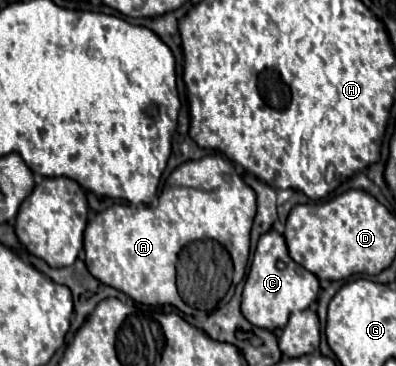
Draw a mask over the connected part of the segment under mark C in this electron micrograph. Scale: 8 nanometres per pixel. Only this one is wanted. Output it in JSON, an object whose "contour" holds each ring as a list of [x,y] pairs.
{"contour":[[[271,229],[269,233],[263,233],[257,243],[253,263],[249,267],[249,275],[243,289],[241,313],[251,325],[275,331],[287,325],[287,319],[291,313],[307,309],[317,299],[319,289],[321,287],[317,277],[289,257],[283,235]]]}

